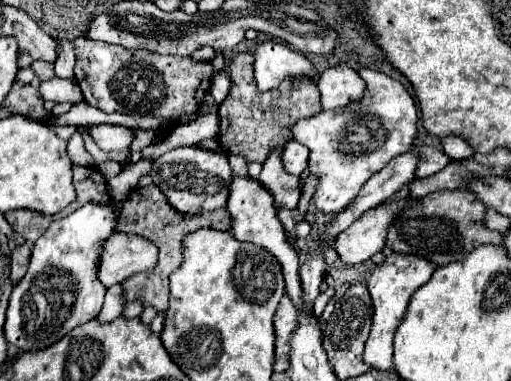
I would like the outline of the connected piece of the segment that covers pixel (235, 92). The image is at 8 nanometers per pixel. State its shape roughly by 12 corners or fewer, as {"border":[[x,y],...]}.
{"border":[[253,56],[231,60],[219,144],[263,162],[287,126],[323,110],[319,90],[259,92]]}

